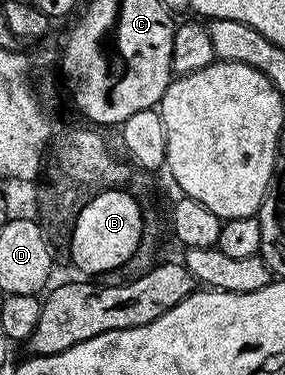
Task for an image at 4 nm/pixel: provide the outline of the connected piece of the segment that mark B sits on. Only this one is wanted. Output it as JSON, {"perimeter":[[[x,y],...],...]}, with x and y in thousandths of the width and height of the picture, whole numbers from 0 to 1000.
{"perimeter":[[[379,517],[326,539],[267,613],[263,685],[256,704],[295,736],[316,731],[382,731],[407,725],[407,699],[435,707],[435,688],[481,683],[495,664],[477,648],[488,621],[488,573],[477,549],[449,528],[421,517]]]}

